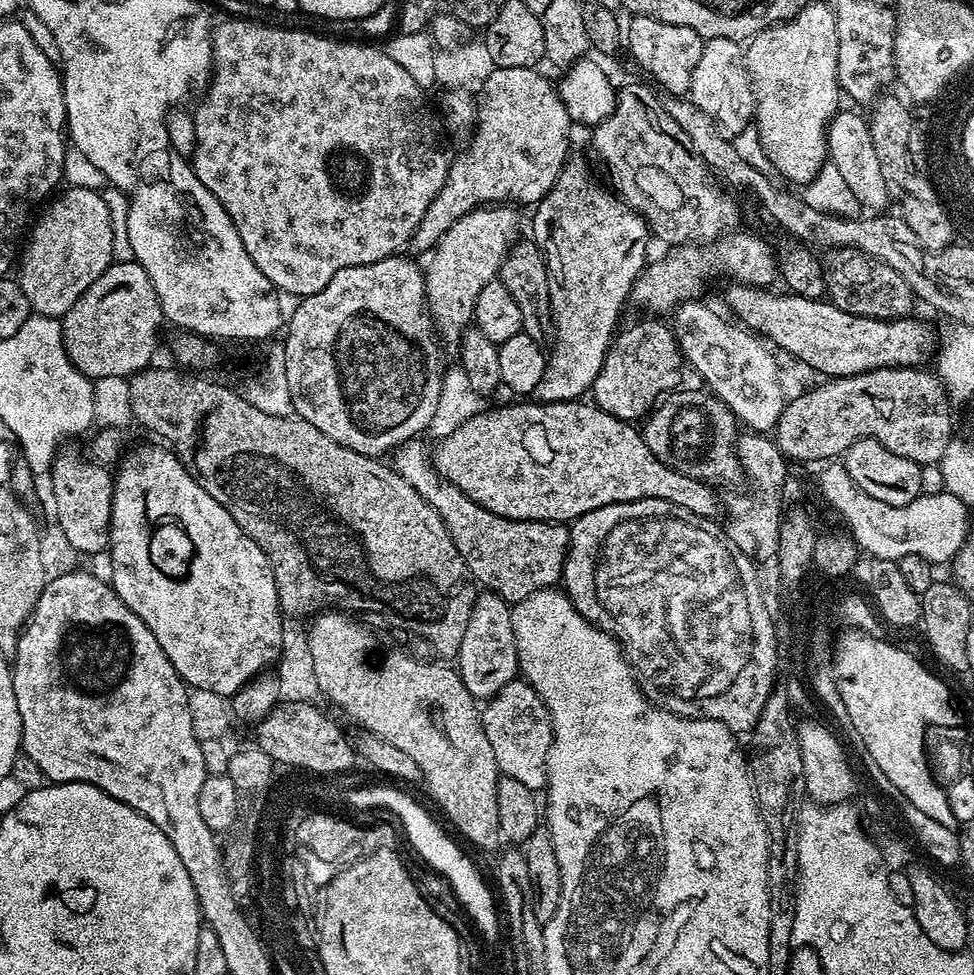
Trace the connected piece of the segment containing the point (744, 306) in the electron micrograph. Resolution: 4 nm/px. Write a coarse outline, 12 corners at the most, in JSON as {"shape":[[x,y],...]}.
{"shape":[[733,283],[744,328],[821,377],[915,368],[924,320]]}

